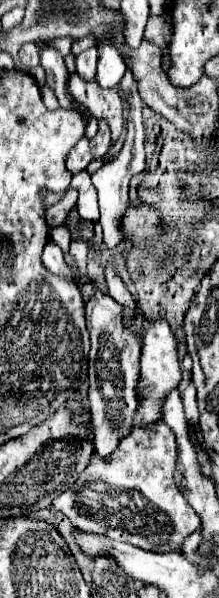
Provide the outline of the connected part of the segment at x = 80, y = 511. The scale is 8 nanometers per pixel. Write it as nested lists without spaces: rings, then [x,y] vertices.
[[[164,422],[148,430],[134,430],[120,440],[108,462],[94,452],[76,486],[62,492],[60,504],[52,504],[52,508],[62,512],[78,530],[106,534],[150,552],[178,550],[184,538],[198,530],[200,518],[184,502],[184,494],[174,482],[176,460],[176,436]]]

